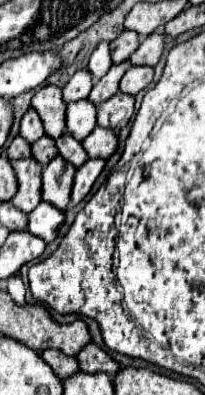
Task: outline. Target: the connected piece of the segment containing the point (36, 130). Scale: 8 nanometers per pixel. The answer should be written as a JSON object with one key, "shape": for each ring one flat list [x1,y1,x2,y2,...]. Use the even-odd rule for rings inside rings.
{"shape":[[29,109,29,111,25,113,25,117,21,119,21,131,19,131,19,135,21,135,25,141,31,141,31,143,35,143,37,139,41,139,41,137,45,135,37,111]]}

